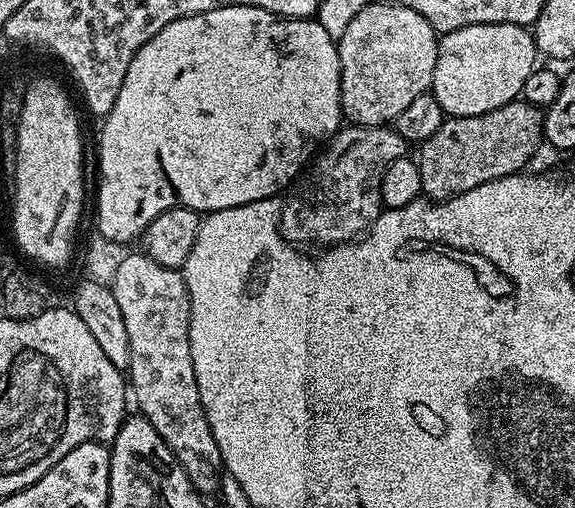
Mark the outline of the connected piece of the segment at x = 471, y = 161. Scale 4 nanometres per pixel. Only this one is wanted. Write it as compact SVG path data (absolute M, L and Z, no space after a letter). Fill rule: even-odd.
M525 101L500 105L500 109L472 117L443 118L440 129L417 148L422 195L430 201L451 199L468 189L476 189L476 185L519 174L534 150L543 146L543 118L539 108Z

